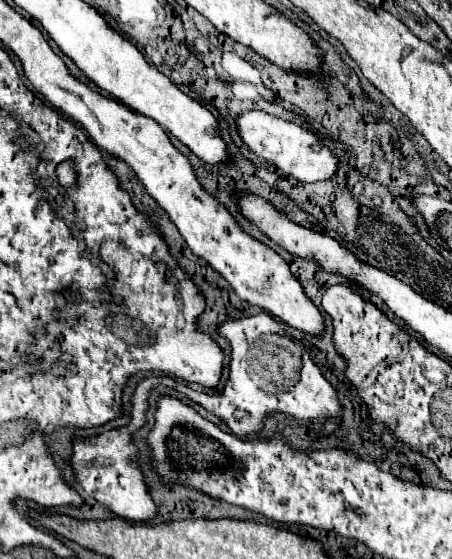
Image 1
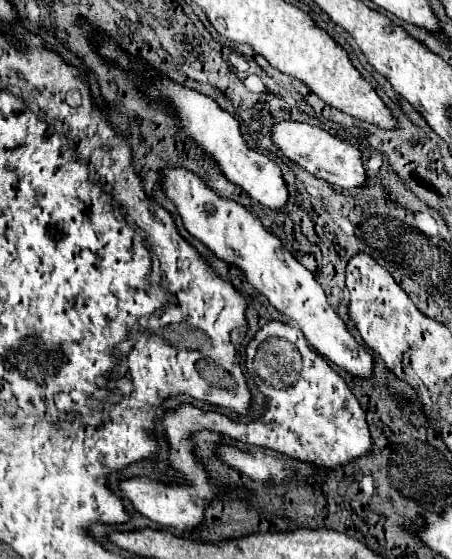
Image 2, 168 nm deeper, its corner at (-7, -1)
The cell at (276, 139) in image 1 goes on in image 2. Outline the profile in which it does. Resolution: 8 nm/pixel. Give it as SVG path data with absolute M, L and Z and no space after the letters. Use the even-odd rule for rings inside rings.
M294 120L276 122L270 132L272 132L272 142L284 152L284 156L288 156L292 162L296 162L300 168L304 168L312 176L342 188L354 188L364 184L366 174L362 166L362 152L352 144L334 138L332 134L328 134L318 126L310 126Z

